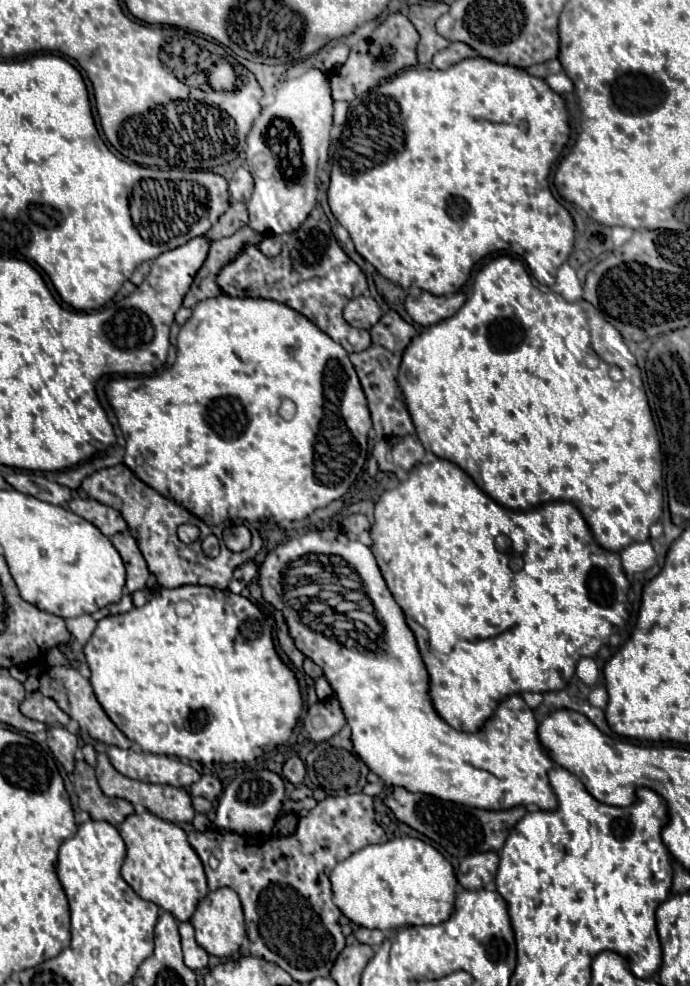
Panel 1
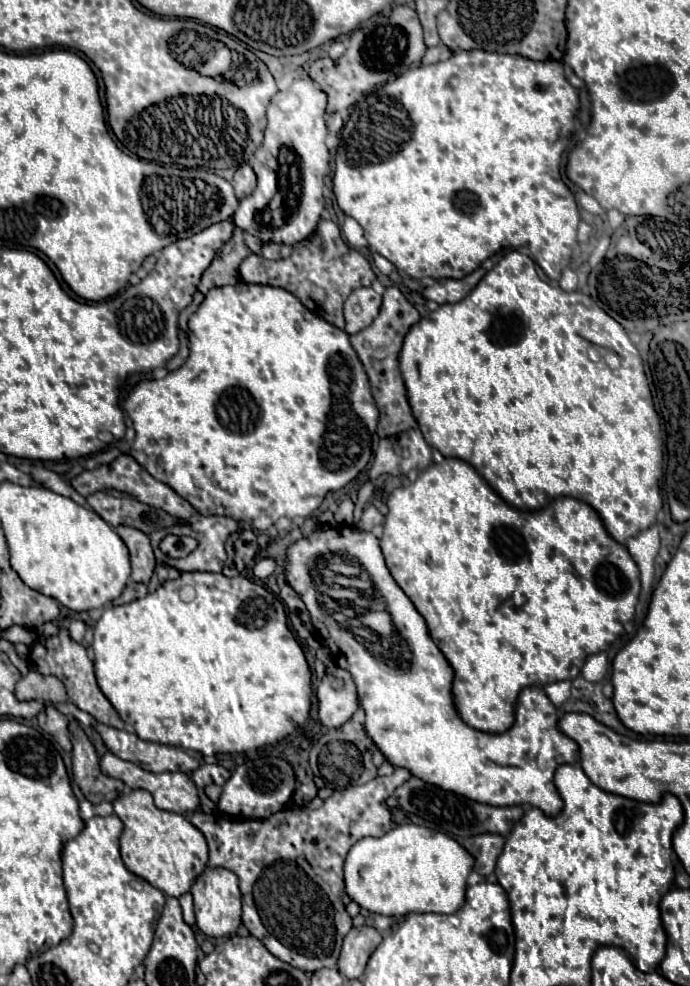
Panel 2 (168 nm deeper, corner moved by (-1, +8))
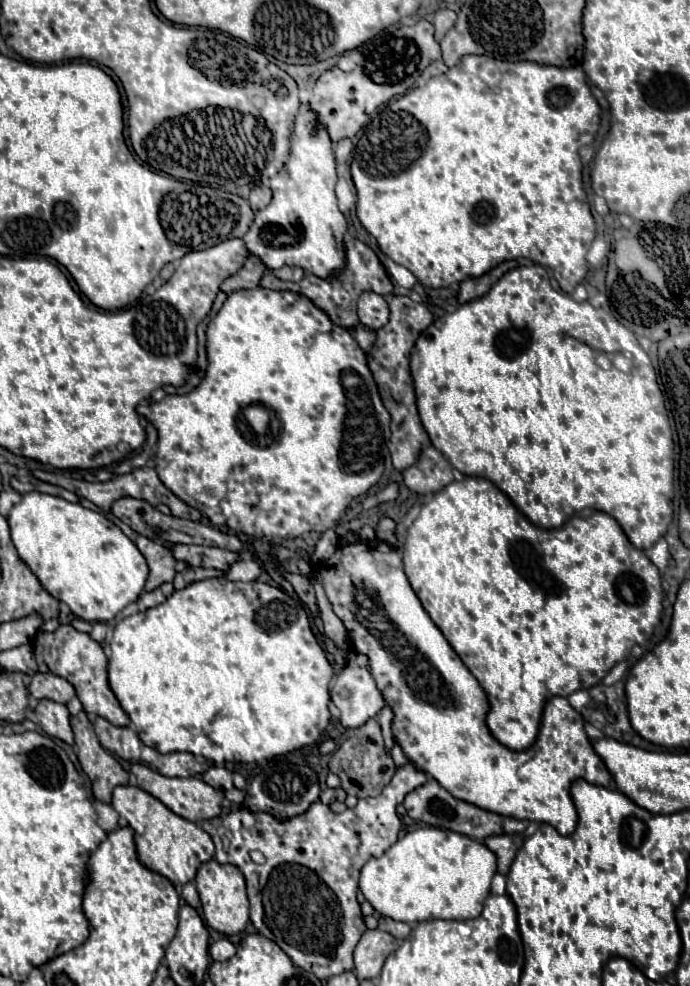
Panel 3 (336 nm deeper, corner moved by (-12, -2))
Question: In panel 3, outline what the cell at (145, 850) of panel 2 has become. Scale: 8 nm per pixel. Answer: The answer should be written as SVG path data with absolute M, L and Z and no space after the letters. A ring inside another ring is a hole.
M132 785L116 787L112 795L112 807L120 815L118 825L130 825L136 831L134 843L140 863L150 871L166 877L174 887L192 883L200 865L214 859L214 843L210 835L202 831L196 823L172 813L164 803L160 803L150 793Z

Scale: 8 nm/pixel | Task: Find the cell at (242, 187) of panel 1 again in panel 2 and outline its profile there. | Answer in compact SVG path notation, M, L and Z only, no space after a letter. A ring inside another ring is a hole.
M247 163L241 165L241 167L235 171L235 179L233 179L233 187L235 187L237 197L239 197L239 199L245 199L247 195L253 193L255 185L257 185L257 179L255 179L253 169L251 169Z

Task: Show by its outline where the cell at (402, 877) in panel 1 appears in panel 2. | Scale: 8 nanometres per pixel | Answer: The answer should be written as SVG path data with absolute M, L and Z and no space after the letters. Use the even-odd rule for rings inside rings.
M415 823L397 825L383 837L365 837L357 841L345 859L345 891L349 897L371 913L379 915L407 915L407 913L455 913L465 905L467 877L473 871L473 855L465 851L455 839L441 831L421 827Z

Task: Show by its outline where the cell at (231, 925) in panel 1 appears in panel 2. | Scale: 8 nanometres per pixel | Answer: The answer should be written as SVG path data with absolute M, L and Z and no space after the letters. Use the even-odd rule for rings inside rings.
M207 867L191 885L191 895L195 903L197 927L207 937L223 937L237 931L237 927L241 925L241 893L237 885L237 875L233 871L225 867L215 867L215 869Z

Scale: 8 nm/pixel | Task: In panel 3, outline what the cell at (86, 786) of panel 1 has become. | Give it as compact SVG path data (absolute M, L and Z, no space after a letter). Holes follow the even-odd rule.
M84 711L72 717L70 723L76 737L80 767L88 779L92 779L92 793L98 801L110 803L114 787L128 785L128 773L110 753L100 747L94 727Z

